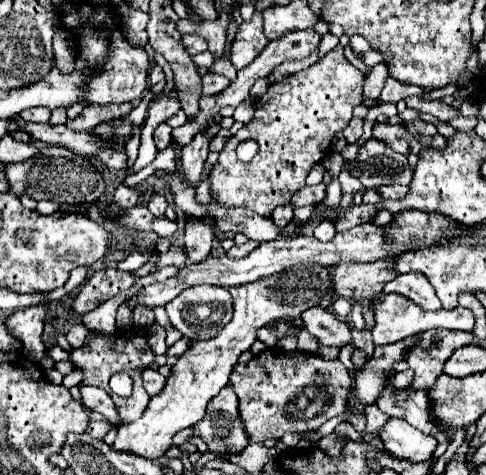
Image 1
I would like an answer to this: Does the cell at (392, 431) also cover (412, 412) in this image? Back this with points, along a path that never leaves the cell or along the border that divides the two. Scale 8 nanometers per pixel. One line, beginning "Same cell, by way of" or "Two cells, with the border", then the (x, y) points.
Two cells, with the border (389, 418), (395, 417), (407, 421), (412, 427), (416, 427), (421, 432), (435, 437), (439, 444)

